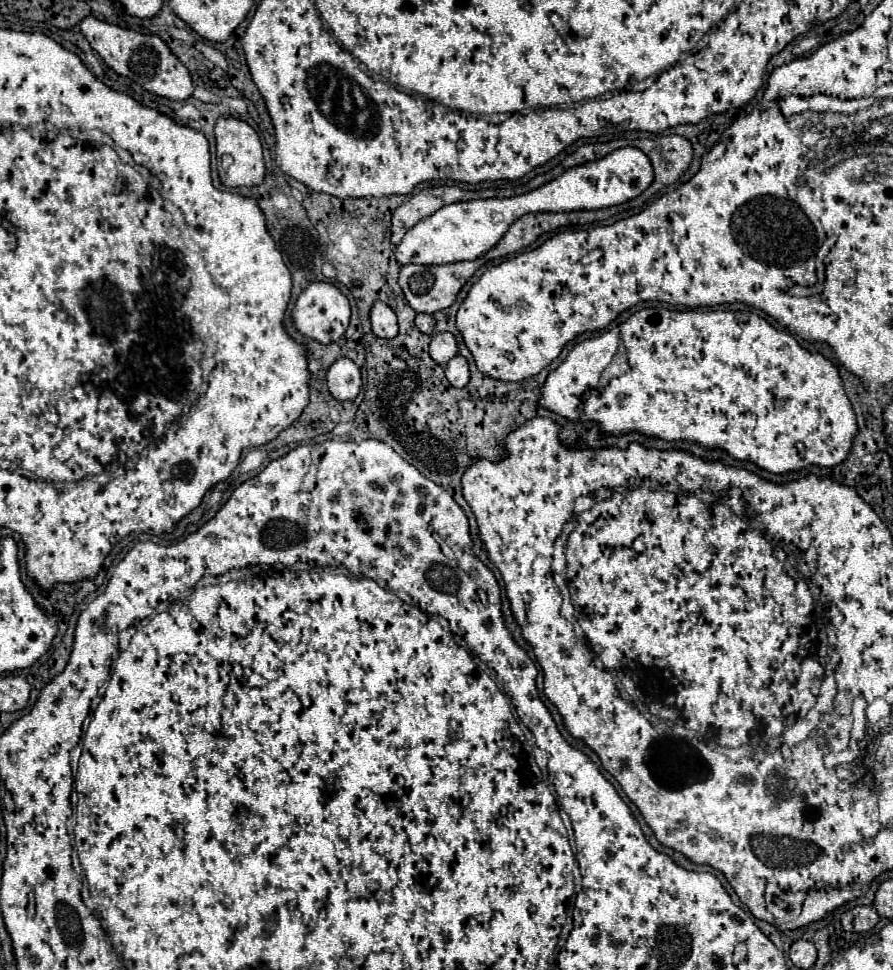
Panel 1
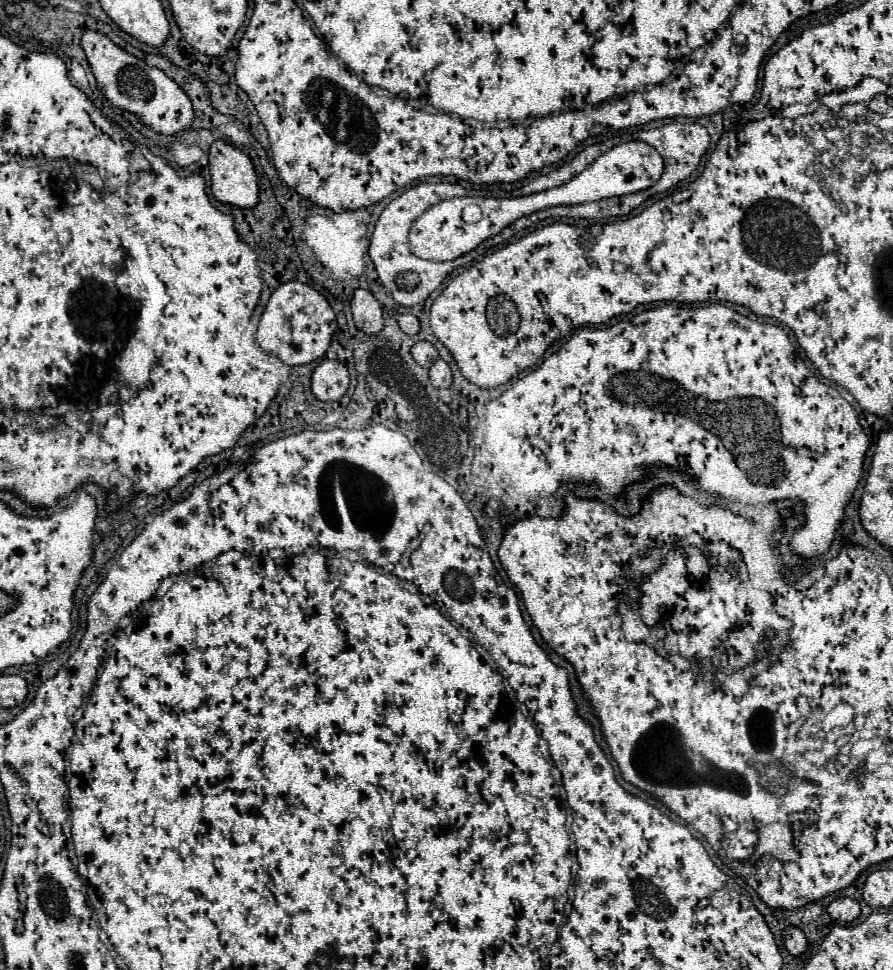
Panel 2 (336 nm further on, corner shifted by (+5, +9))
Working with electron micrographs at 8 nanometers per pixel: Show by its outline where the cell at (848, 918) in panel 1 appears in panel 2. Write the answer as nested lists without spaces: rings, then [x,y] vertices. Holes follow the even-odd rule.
[[[836,898],[828,906],[828,914],[838,922],[838,924],[850,924],[860,916],[860,904],[852,898]]]

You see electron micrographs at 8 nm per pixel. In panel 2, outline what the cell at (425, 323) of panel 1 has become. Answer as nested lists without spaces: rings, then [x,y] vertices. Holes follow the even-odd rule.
[[[402,314],[398,318],[398,324],[400,324],[402,332],[406,332],[406,334],[418,334],[420,332],[420,320],[414,314]]]

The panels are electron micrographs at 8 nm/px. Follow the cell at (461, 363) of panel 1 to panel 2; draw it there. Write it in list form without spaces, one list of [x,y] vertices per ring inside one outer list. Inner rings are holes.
[[[438,358],[430,366],[430,382],[436,388],[450,388],[450,384],[452,384],[452,372],[450,372],[448,362],[444,362],[442,358]]]

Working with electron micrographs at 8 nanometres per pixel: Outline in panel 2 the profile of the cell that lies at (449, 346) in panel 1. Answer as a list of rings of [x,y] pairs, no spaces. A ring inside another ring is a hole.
[[[422,340],[422,342],[416,342],[416,344],[412,346],[412,356],[414,356],[414,360],[416,360],[422,368],[430,368],[432,362],[438,360],[438,350],[436,350],[430,342]]]

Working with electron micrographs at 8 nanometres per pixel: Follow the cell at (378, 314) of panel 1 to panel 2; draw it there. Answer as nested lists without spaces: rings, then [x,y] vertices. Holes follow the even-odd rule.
[[[358,288],[354,292],[354,298],[350,302],[354,324],[358,330],[366,334],[378,334],[382,330],[382,306],[380,302],[372,296],[370,290]]]

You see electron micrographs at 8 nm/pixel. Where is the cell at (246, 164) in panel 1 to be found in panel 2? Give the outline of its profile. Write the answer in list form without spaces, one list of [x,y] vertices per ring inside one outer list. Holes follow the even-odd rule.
[[[216,140],[208,150],[208,158],[216,200],[240,208],[258,204],[258,178],[252,158],[246,152],[224,140]]]

